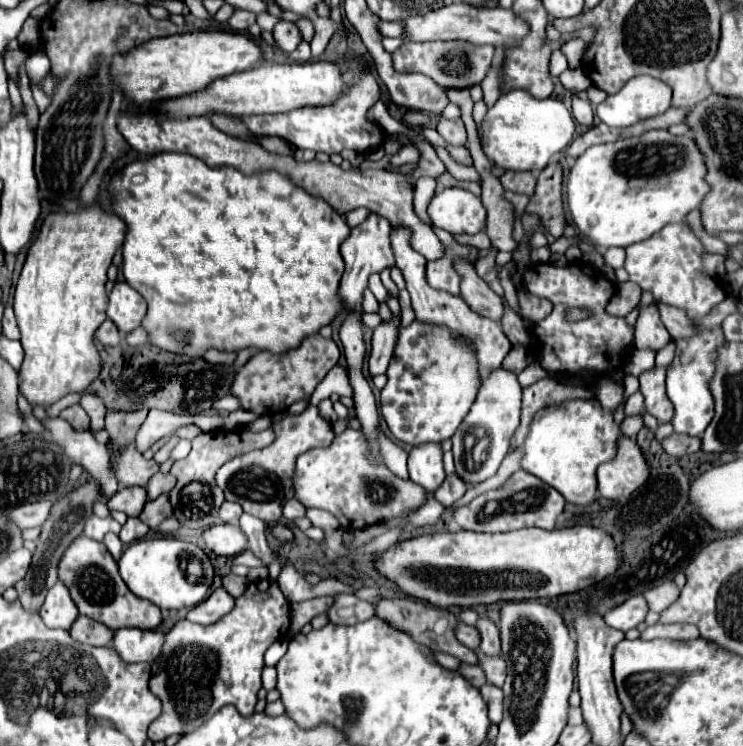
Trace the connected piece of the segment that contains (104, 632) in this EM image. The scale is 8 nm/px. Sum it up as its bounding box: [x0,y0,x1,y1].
[70,615,114,647]

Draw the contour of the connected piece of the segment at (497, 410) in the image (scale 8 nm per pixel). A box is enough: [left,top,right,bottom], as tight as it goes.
[452,367,522,485]

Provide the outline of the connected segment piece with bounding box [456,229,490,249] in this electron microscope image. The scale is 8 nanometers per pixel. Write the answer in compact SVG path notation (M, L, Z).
M478 231L476 235L456 235L458 243L466 243L466 245L474 245L478 249L488 249L490 247L490 239L486 235L486 231Z

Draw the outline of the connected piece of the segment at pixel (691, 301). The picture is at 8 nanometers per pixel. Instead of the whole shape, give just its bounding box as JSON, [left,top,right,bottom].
[624,223,726,319]

